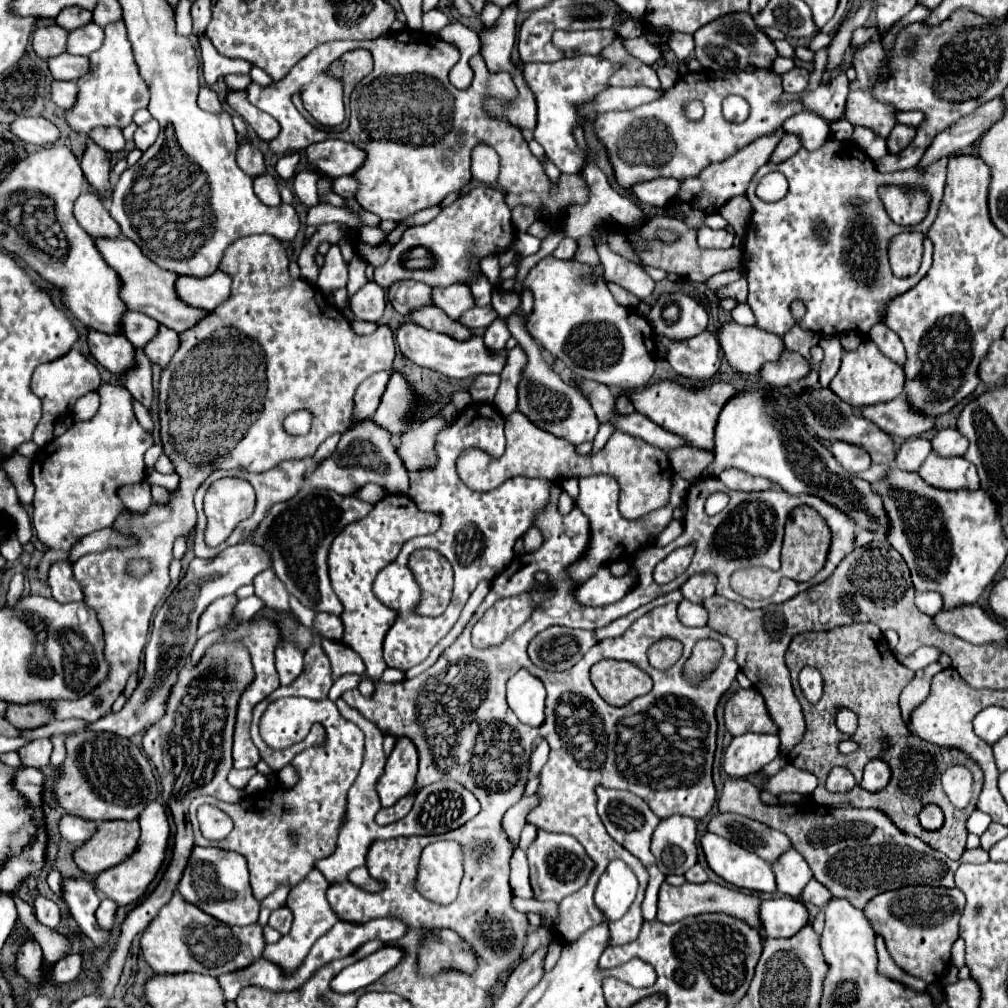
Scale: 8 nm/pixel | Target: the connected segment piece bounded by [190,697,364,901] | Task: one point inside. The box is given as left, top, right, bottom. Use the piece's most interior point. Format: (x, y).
(269, 834)

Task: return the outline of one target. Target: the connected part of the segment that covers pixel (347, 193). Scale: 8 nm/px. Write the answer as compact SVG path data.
M350 175L348 177L338 177L338 179L333 180L332 187L334 187L334 193L338 193L338 195L342 195L346 199L352 199L354 193L356 193L356 189L354 189L356 179L352 179Z

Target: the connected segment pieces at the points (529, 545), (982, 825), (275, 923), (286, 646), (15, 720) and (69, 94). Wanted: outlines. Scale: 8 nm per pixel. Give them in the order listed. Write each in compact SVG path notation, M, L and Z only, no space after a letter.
M528 529L524 535L522 535L522 541L524 541L524 551L530 553L530 551L536 551L540 547L540 541L542 541L542 535L538 529Z
M974 811L972 815L970 815L970 819L968 819L968 831L970 833L976 833L976 835L982 835L986 829L988 829L988 825L992 823L992 819L986 815L986 813L982 813L982 811Z
M280 907L276 911L270 913L270 921L268 925L276 931L280 931L282 935L286 935L290 931L290 925L292 925L292 911L288 907Z
M286 639L280 641L276 647L276 669L280 675L280 683L283 686L292 683L304 668L304 653L293 642Z
M26 703L26 705L8 705L4 715L14 727L20 729L34 729L46 725L50 721L50 709L40 703Z
M54 81L50 87L50 101L62 109L70 109L76 99L76 83L74 81Z

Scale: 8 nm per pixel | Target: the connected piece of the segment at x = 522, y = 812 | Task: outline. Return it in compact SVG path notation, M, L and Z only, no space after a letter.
M536 795L532 797L524 797L520 803L516 803L514 807L510 807L502 819L502 827L504 827L504 833L508 837L508 841L516 847L518 845L518 839L520 839L520 831L522 827L526 825L526 813L536 805Z

